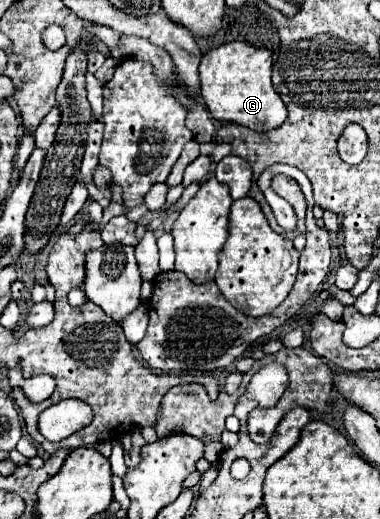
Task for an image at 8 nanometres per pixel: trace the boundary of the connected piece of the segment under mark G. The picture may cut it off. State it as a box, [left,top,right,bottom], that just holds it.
[200,42,288,132]

